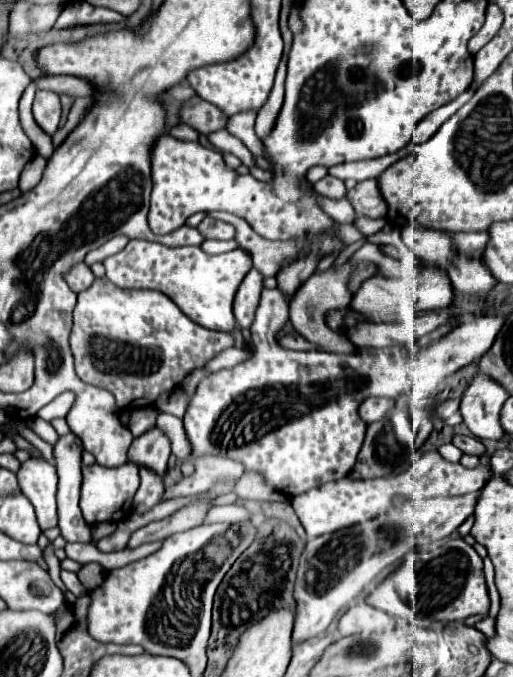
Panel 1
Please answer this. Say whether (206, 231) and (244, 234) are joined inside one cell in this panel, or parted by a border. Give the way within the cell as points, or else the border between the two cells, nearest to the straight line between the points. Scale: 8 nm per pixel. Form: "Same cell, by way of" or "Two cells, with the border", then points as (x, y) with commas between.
Two cells, with the border (208, 215), (210, 217), (216, 218), (217, 220), (228, 222), (229, 224), (231, 224), (231, 226), (234, 226), (234, 239)

